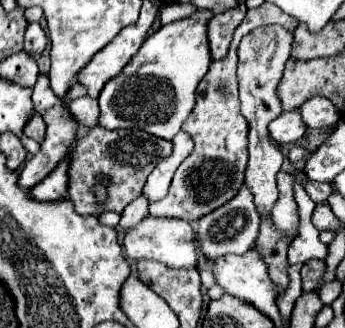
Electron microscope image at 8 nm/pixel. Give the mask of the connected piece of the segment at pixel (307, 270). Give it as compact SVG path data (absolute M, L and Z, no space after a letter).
M322 260L304 262L302 272L300 272L302 274L302 292L312 292L318 286L318 282L324 274L324 268L326 268L326 264Z

